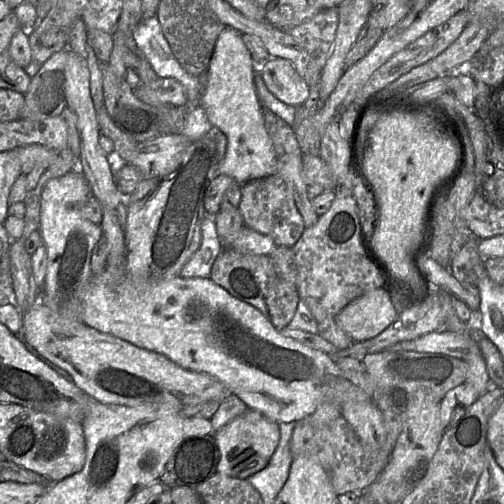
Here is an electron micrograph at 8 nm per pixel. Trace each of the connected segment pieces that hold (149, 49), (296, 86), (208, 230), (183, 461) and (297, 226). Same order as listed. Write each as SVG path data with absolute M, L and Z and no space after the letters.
M157 16L141 20L133 37L158 77L178 80L186 89L188 99L196 98L200 78L189 74L176 60Z
M274 58L269 61L261 75L268 90L284 104L301 107L309 97L308 84L286 59Z
M211 216L201 223L202 241L199 249L183 266L181 276L186 278L209 278L212 266L224 250L218 236L216 223Z
M212 434L187 438L173 451L159 481L168 489L177 486L194 489L198 484L217 473L219 459L220 453Z
M278 174L243 184L239 210L245 226L269 236L277 246L292 248L306 228L288 185Z

